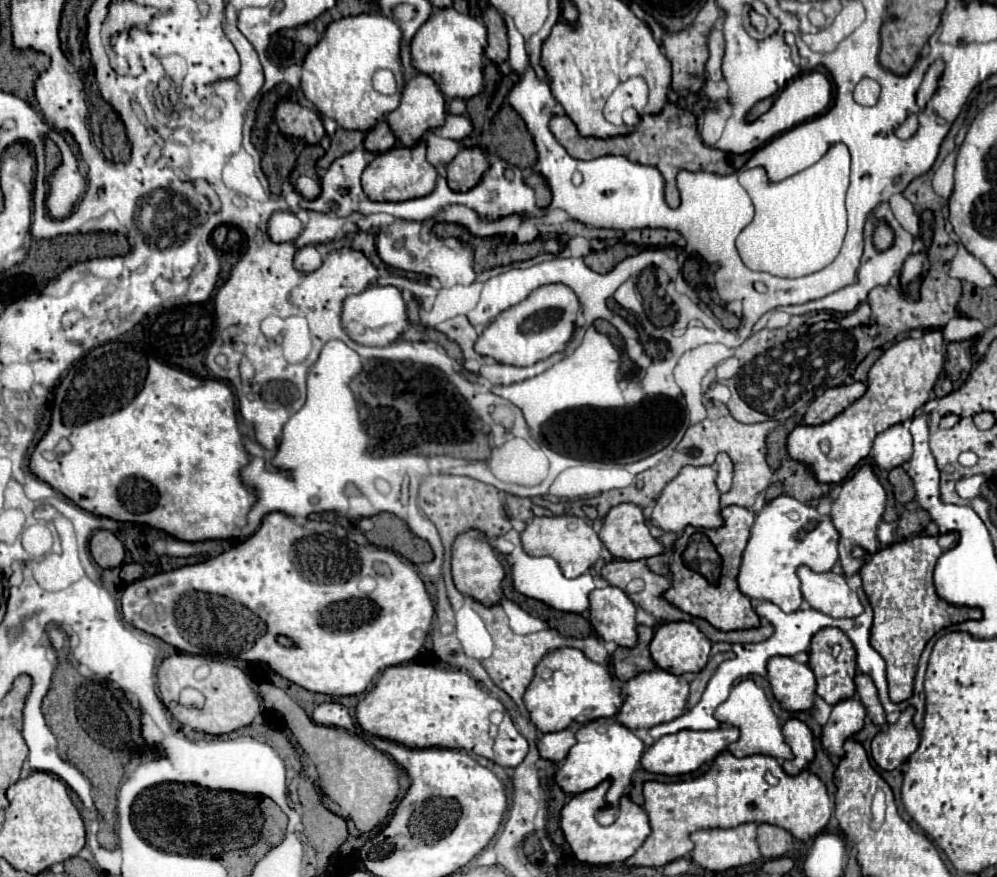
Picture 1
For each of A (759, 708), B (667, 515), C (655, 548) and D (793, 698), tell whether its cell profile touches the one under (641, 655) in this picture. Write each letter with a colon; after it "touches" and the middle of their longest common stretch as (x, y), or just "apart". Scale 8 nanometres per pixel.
A: apart
B: apart
C: apart
D: apart

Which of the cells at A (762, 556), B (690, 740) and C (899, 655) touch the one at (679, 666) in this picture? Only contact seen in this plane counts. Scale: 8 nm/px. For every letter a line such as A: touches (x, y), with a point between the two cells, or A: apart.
A: apart
B: apart
C: apart

